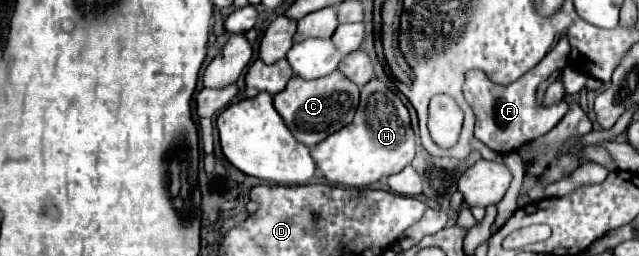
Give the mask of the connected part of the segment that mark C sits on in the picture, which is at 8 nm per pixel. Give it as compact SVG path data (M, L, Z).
M333 71L331 75L315 81L307 81L293 75L287 87L273 97L273 105L277 113L283 117L293 137L303 145L313 147L319 141L333 135L335 131L343 129L347 123L351 123L353 113L359 105L359 87L351 83L341 71Z

